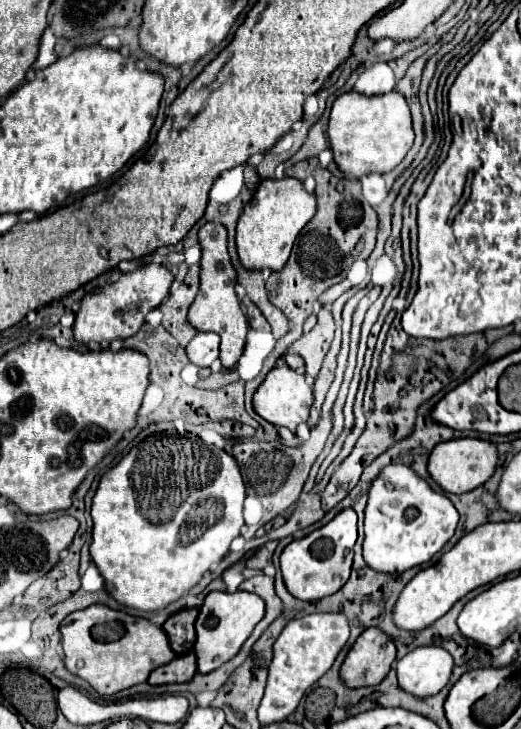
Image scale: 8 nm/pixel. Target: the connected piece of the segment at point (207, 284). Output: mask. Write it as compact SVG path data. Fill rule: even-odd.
M206 222L198 232L198 240L202 246L200 290L188 310L188 322L200 332L216 332L220 336L220 362L224 368L234 368L244 350L248 322L234 292L236 274L226 250L226 228L216 222Z

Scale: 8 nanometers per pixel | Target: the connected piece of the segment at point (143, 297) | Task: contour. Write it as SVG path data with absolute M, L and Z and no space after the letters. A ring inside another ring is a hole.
M148 264L140 270L122 274L118 282L102 288L100 292L86 294L80 302L80 310L76 312L74 322L74 338L82 344L94 342L110 342L114 338L130 338L134 336L140 326L144 324L144 318L150 310L154 310L170 292L170 284L174 282L174 276L166 266L160 264Z

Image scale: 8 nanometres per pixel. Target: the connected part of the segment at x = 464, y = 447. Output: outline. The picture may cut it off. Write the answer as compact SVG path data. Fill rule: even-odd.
M456 438L442 442L432 450L428 472L442 486L442 490L450 494L464 494L482 486L494 474L496 464L498 464L498 448L494 442L480 438Z

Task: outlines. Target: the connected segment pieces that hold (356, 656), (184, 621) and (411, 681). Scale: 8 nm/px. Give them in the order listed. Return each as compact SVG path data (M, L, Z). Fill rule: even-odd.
M366 628L350 648L340 676L350 688L374 686L384 680L396 660L396 646L380 628Z
M186 608L186 610L180 610L180 612L172 614L162 624L162 630L166 632L166 636L170 640L170 646L178 656L188 654L194 648L194 642L196 642L196 630L194 630L196 614L198 614L198 608Z
M418 646L398 660L398 682L402 690L424 698L438 694L450 680L454 658L442 646Z

